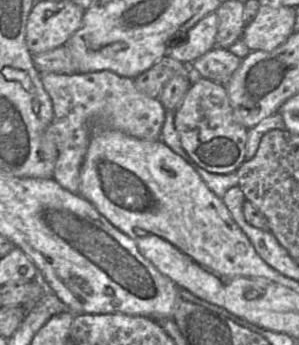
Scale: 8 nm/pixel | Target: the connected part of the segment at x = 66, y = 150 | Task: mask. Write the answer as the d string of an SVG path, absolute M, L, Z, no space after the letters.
M101 70L72 74L40 72L40 80L51 100L53 112L48 135L56 145L58 155L52 178L72 193L78 193L80 167L93 129L114 129L142 140L160 139L166 109L159 98L152 98L143 93L132 78L120 76L109 70Z

